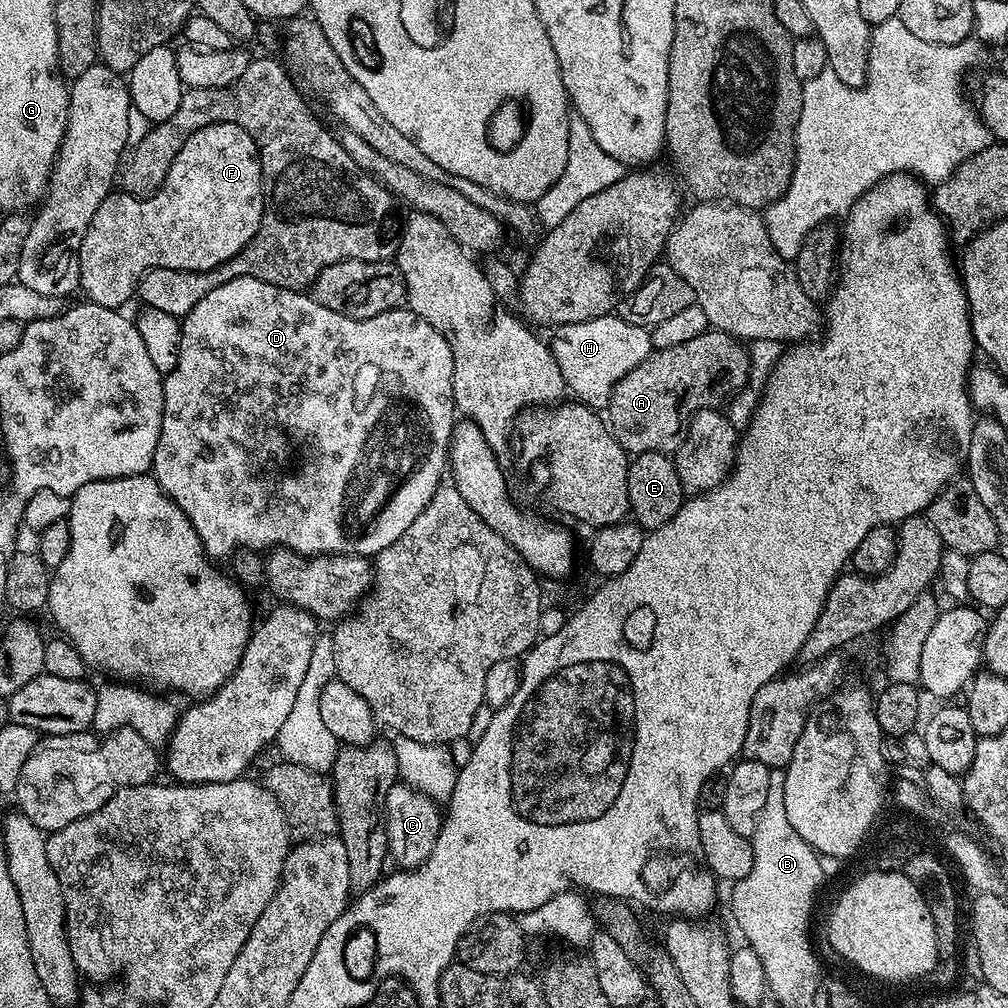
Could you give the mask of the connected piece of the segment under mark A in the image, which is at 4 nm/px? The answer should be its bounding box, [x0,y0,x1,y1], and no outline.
[606,330,748,454]

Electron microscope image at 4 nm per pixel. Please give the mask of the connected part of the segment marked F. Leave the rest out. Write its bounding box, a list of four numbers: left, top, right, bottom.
[79,122,266,310]

